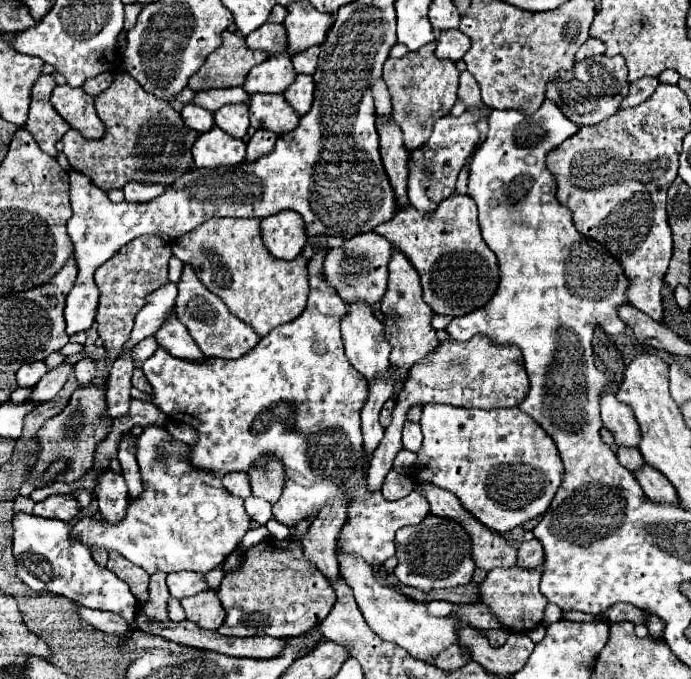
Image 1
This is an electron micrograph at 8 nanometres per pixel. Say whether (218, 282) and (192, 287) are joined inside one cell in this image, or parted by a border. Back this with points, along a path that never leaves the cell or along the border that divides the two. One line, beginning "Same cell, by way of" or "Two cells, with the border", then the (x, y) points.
Two cells, with the border (184, 263), (192, 266), (197, 271), (200, 281), (228, 306), (230, 313), (238, 317)

